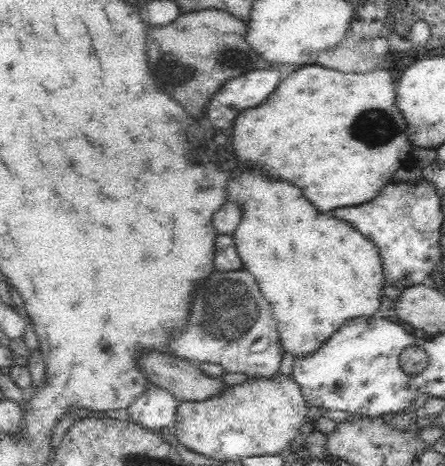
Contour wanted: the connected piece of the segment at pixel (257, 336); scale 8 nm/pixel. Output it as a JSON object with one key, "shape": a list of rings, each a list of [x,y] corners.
{"shape":[[[246,270],[214,272],[210,278],[206,278],[198,290],[194,292],[192,312],[188,326],[182,334],[170,340],[170,354],[180,359],[192,362],[212,362],[224,367],[224,372],[239,372],[249,378],[272,378],[280,372],[282,354],[285,352],[281,346],[277,324],[272,315],[272,307],[261,294],[256,280]]]}

